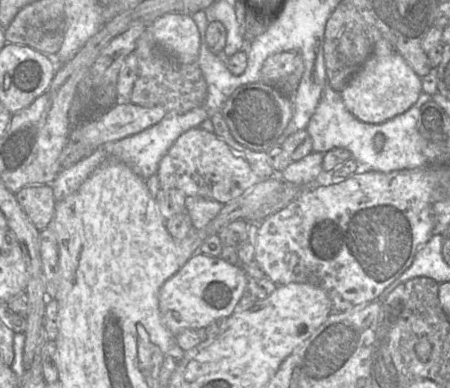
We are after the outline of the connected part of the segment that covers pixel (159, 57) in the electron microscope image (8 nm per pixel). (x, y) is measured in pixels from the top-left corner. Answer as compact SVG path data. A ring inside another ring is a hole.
M148 26L136 43L134 54L138 73L130 102L140 106L162 106L167 112L182 114L200 106L207 94L207 84L197 63L184 64L165 51L154 39Z

